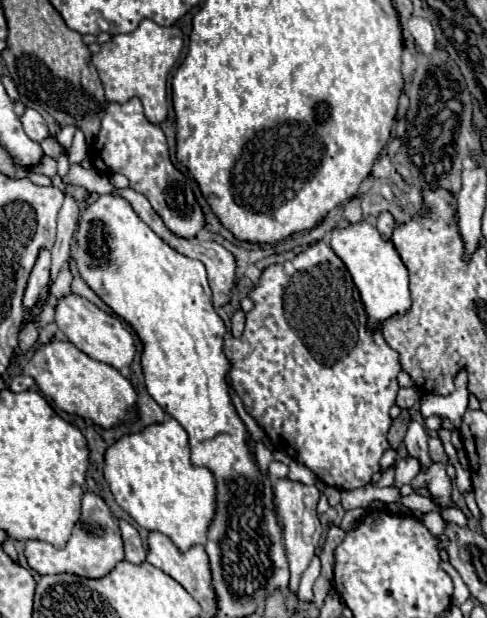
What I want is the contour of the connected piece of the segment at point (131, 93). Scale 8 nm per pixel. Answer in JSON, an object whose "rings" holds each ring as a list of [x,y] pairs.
{"rings":[[[142,20],[140,26],[134,32],[118,34],[118,36],[112,36],[112,40],[104,42],[102,50],[96,56],[92,56],[92,64],[98,70],[98,76],[102,80],[104,94],[106,94],[108,102],[124,104],[130,98],[138,98],[144,104],[146,118],[152,124],[162,124],[166,120],[168,113],[166,82],[174,64],[176,64],[176,60],[178,60],[178,56],[180,56],[180,52],[182,52],[182,32],[176,26],[166,28],[166,26],[158,26],[154,20]]]}

